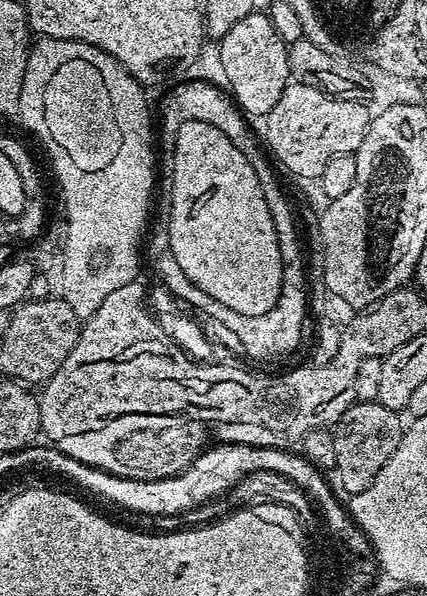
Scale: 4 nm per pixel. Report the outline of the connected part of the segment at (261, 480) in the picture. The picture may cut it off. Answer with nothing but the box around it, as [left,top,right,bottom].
[139,470,311,534]

